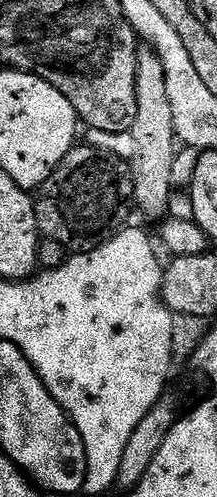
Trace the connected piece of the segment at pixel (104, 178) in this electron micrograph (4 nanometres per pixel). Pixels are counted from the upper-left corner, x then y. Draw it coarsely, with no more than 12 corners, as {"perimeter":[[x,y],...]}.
{"perimeter":[[75,145],[39,186],[39,231],[70,252],[127,225],[129,161]]}

